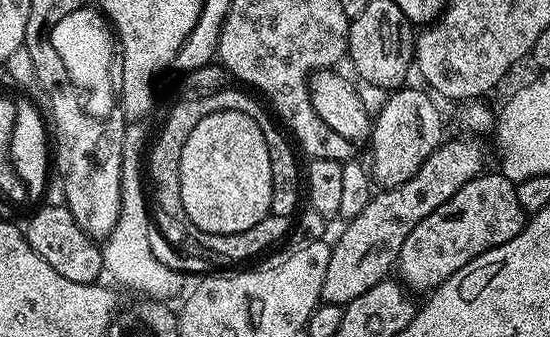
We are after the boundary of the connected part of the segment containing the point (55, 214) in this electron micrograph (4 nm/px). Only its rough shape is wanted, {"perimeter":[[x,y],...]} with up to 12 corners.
{"perimeter":[[66,204],[39,209],[27,241],[65,279],[95,283],[103,250]]}

